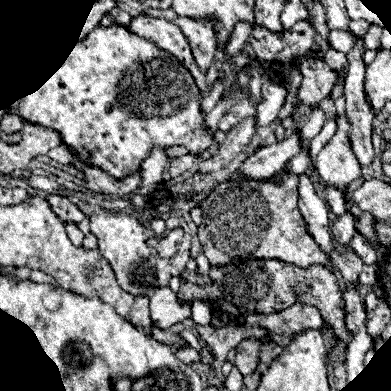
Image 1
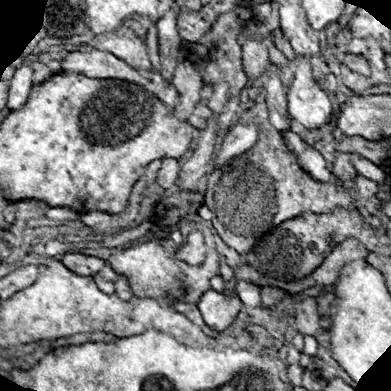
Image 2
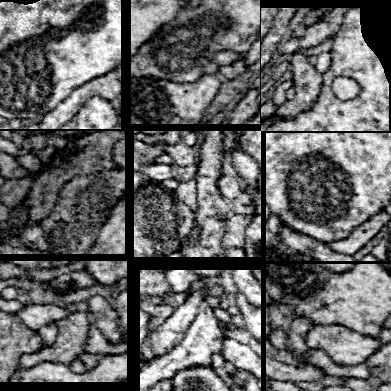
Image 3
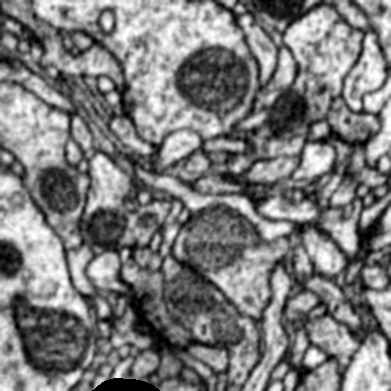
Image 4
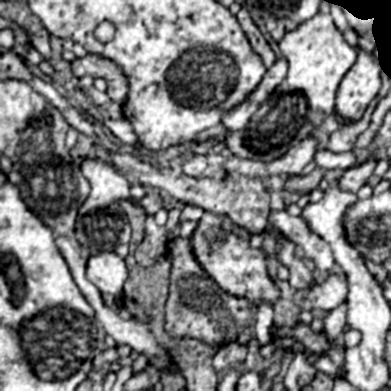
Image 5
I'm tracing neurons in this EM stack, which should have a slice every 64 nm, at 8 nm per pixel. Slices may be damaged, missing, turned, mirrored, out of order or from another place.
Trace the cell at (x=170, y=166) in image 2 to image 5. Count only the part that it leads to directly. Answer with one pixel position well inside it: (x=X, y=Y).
(x=198, y=165)

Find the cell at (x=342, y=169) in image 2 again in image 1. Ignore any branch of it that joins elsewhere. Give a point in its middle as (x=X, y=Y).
(x=343, y=229)

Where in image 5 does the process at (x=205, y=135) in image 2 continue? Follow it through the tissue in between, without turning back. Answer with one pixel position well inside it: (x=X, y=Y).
(x=304, y=152)

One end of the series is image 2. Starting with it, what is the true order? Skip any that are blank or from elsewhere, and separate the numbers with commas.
2, 1, 4, 3, 5

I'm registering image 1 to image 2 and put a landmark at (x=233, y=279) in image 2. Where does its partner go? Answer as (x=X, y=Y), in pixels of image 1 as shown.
(x=193, y=287)

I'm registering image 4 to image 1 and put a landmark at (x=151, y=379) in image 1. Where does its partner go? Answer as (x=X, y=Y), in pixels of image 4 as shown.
(x=54, y=320)

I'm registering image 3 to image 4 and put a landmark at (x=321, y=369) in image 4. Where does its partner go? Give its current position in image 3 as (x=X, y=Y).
(x=40, y=337)

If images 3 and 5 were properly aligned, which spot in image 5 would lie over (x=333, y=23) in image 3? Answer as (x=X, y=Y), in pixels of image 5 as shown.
(x=40, y=29)

